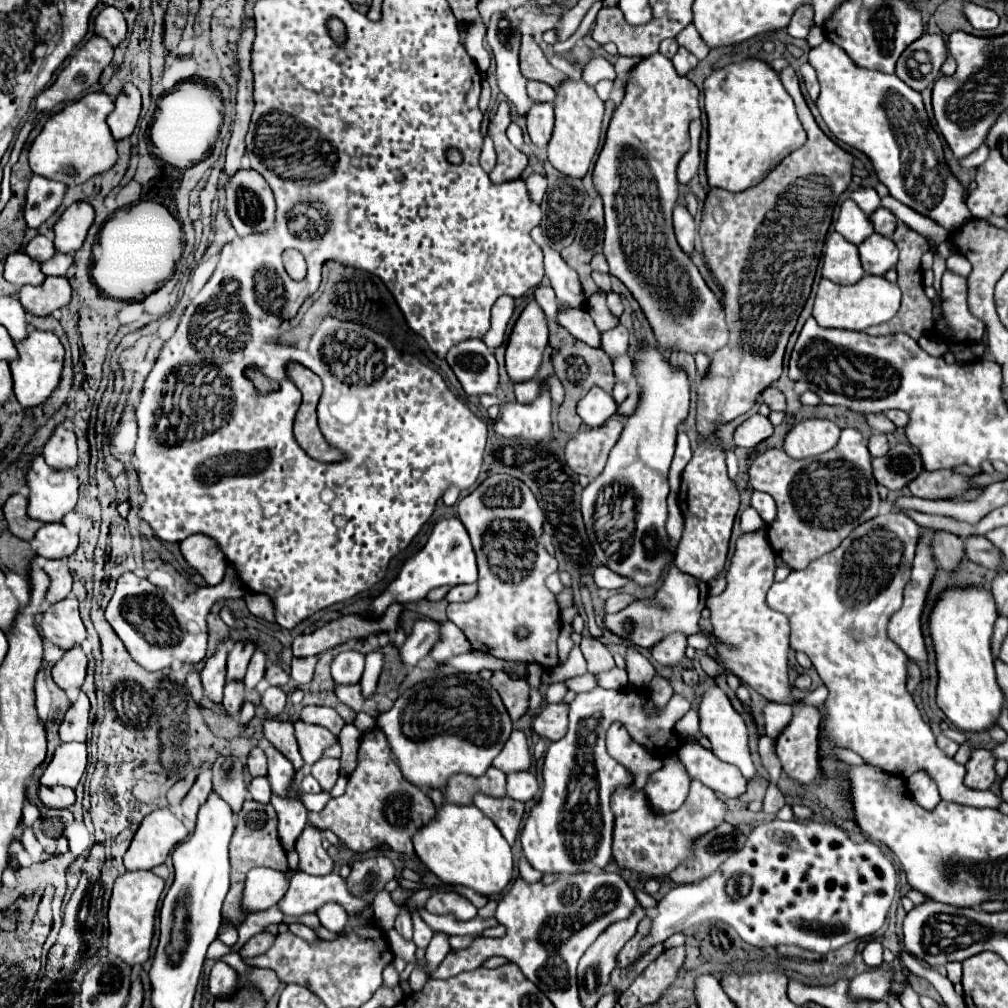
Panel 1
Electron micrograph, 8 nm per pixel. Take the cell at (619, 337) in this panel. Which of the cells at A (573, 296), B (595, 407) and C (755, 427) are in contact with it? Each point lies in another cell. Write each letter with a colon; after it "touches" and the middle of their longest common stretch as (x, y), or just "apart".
A: apart
B: apart
C: apart

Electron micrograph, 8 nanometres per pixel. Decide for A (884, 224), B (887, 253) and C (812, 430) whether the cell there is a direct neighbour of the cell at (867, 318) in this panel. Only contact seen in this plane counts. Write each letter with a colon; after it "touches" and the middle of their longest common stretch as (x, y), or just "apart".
A: apart
B: touches (874, 274)
C: apart

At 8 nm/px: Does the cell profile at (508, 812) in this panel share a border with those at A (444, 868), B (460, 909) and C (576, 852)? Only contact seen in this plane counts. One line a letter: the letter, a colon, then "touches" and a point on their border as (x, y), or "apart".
A: touches (493, 823)
B: apart
C: touches (520, 829)

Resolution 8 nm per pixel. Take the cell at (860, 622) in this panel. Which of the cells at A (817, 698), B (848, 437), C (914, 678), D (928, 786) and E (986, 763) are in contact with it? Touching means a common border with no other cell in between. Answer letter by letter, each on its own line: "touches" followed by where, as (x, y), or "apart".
A: touches (828, 691)
B: touches (837, 545)
C: touches (907, 679)
D: touches (931, 778)
E: touches (970, 786)

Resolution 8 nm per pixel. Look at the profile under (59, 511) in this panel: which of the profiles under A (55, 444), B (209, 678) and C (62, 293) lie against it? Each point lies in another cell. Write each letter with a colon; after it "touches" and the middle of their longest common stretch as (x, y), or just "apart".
A: touches (55, 468)
B: apart
C: apart

